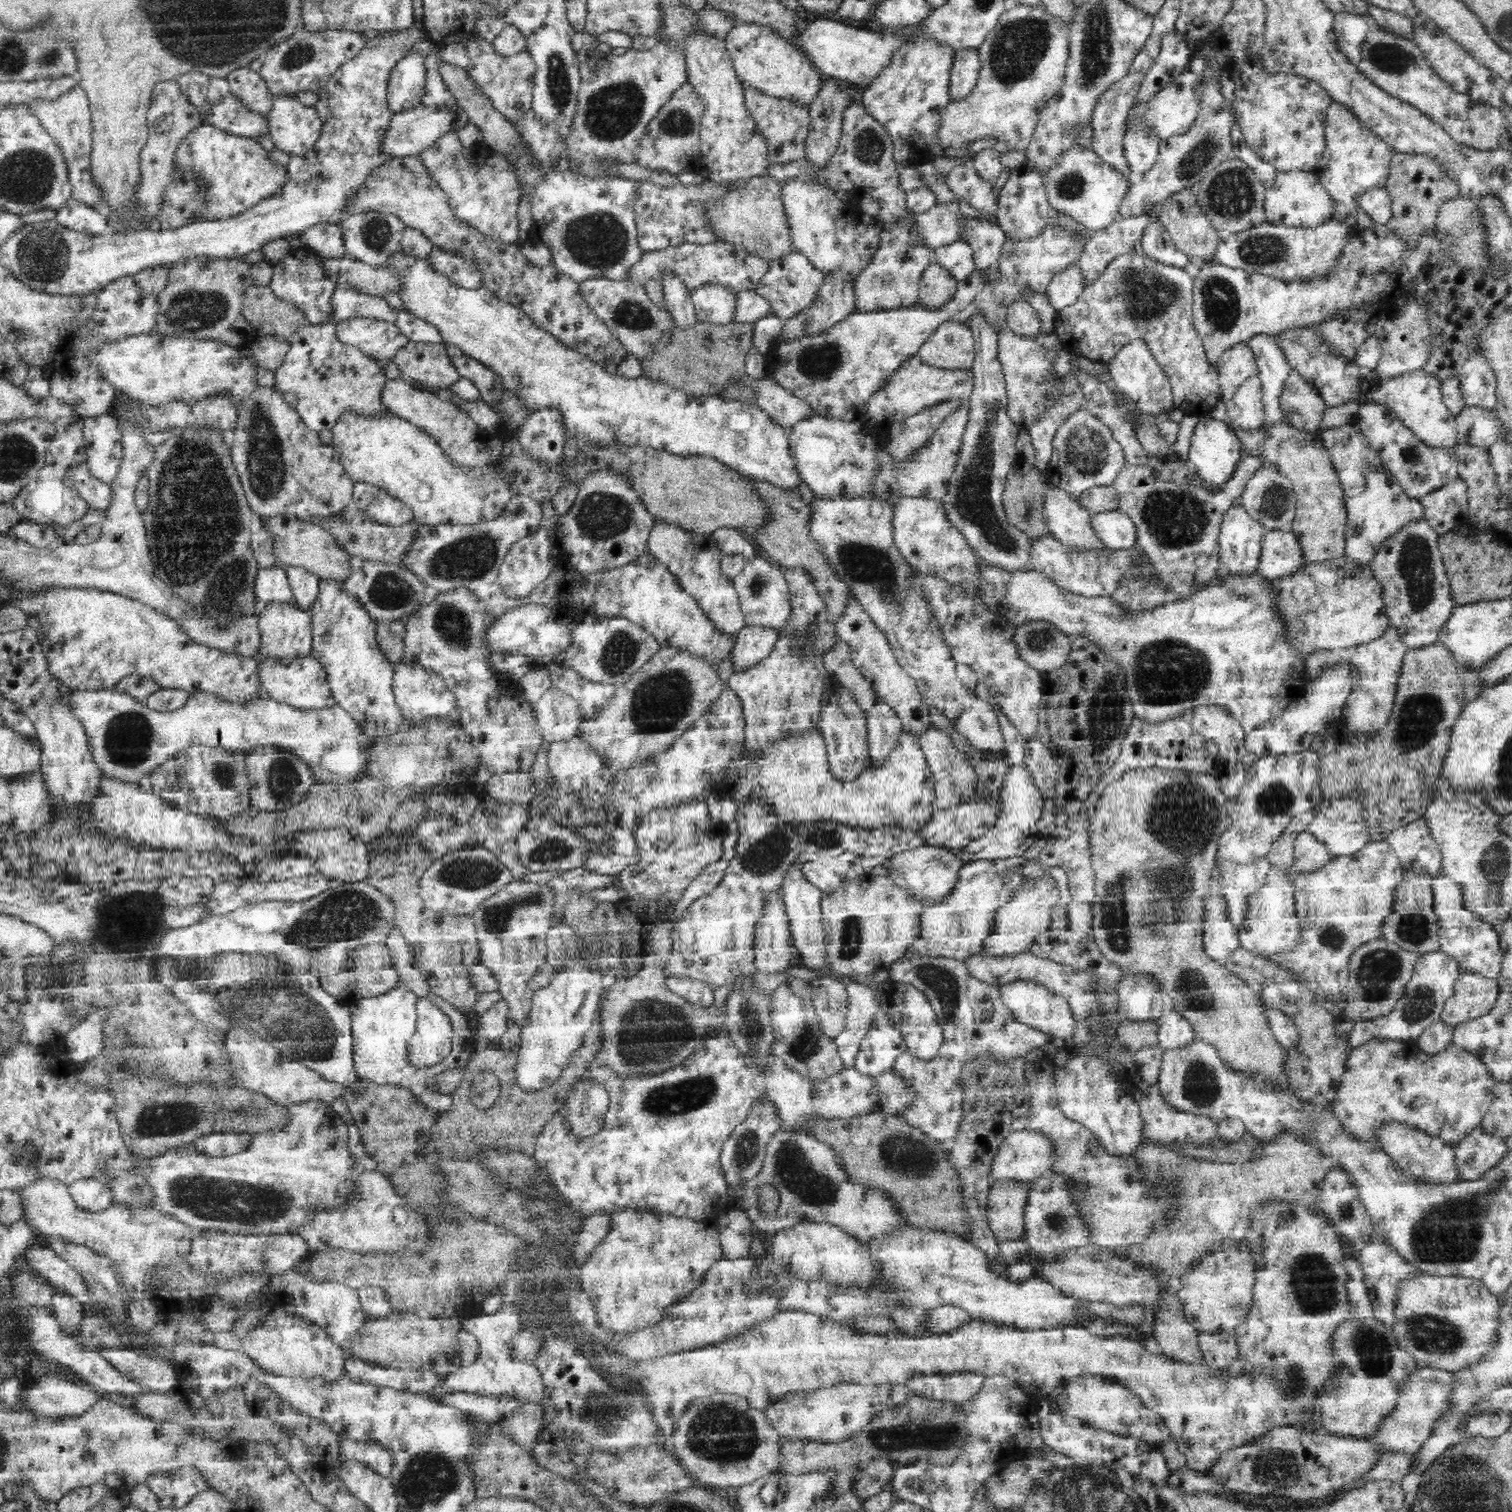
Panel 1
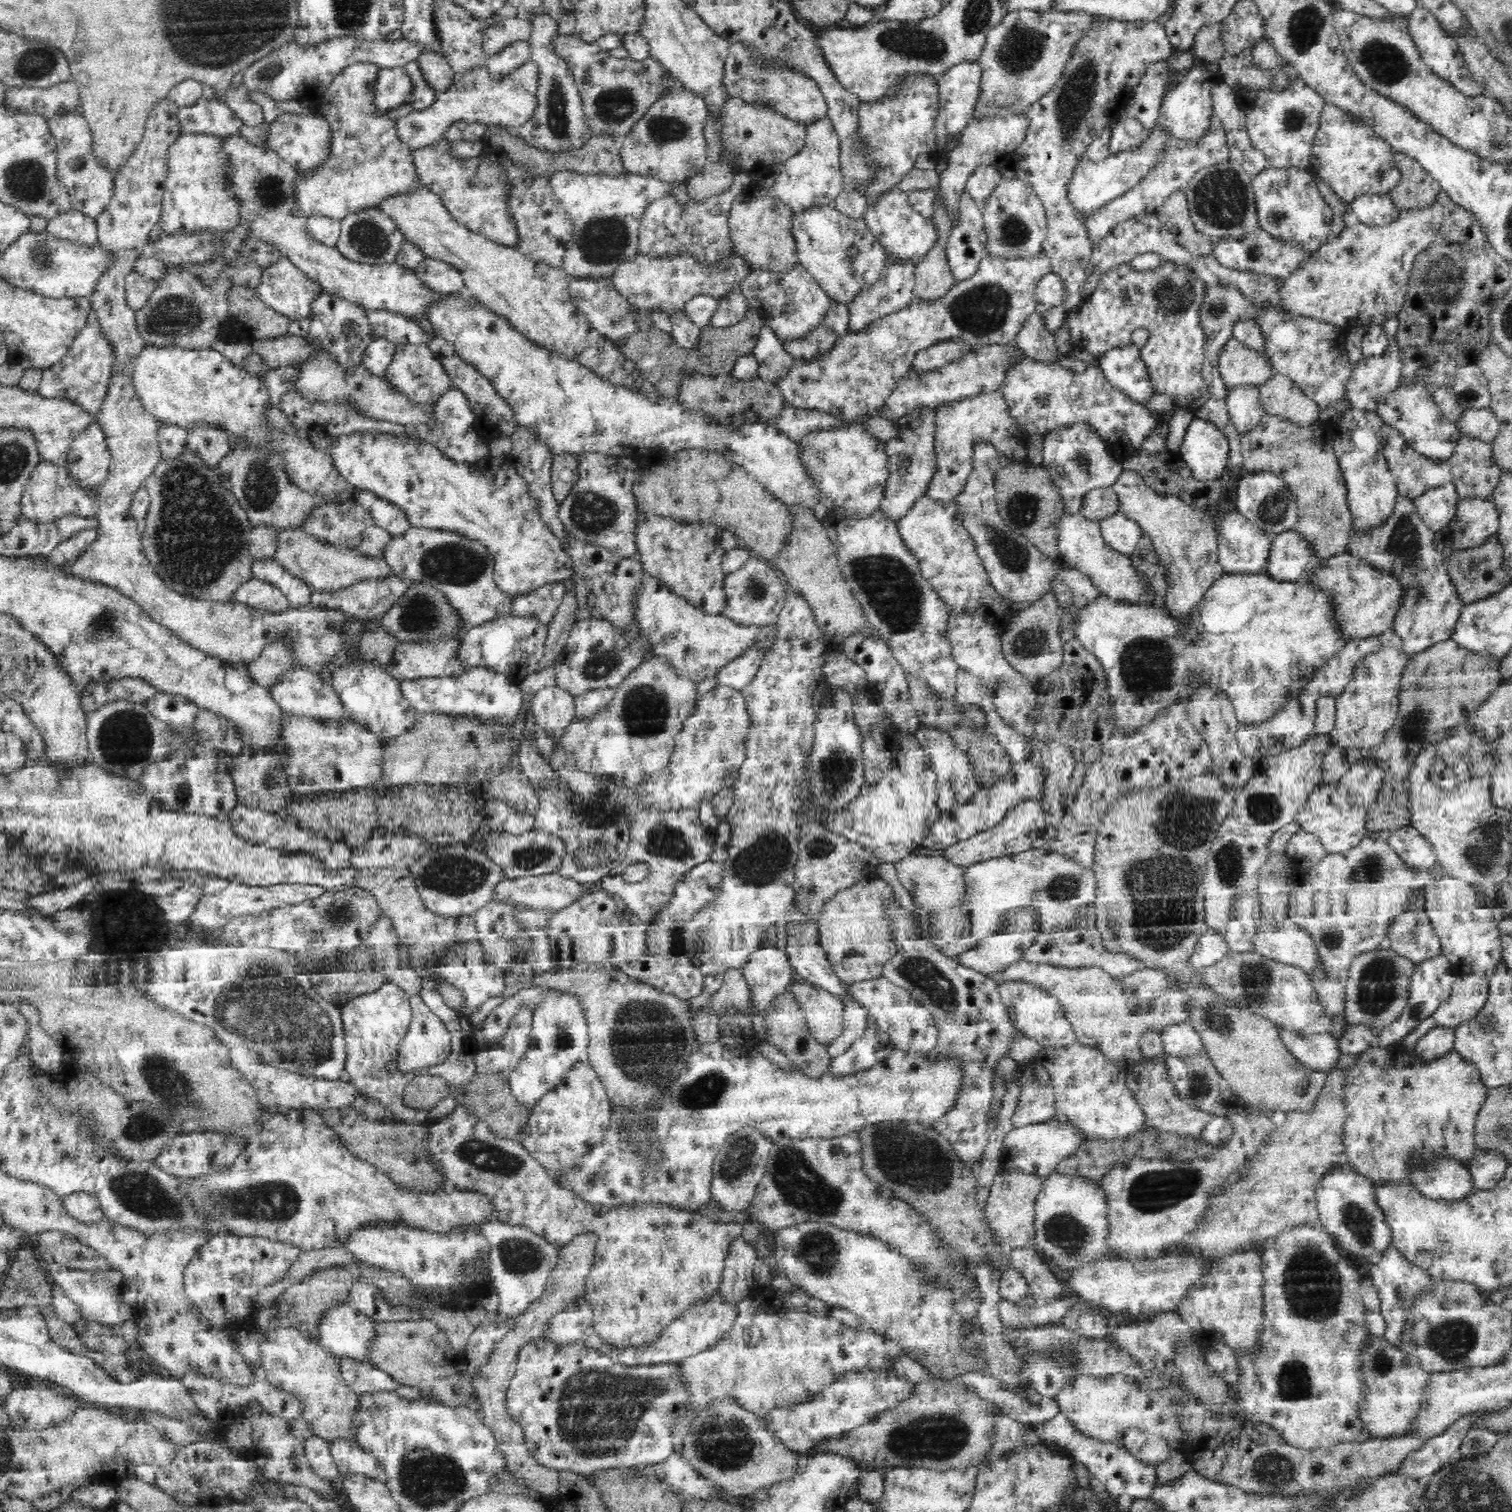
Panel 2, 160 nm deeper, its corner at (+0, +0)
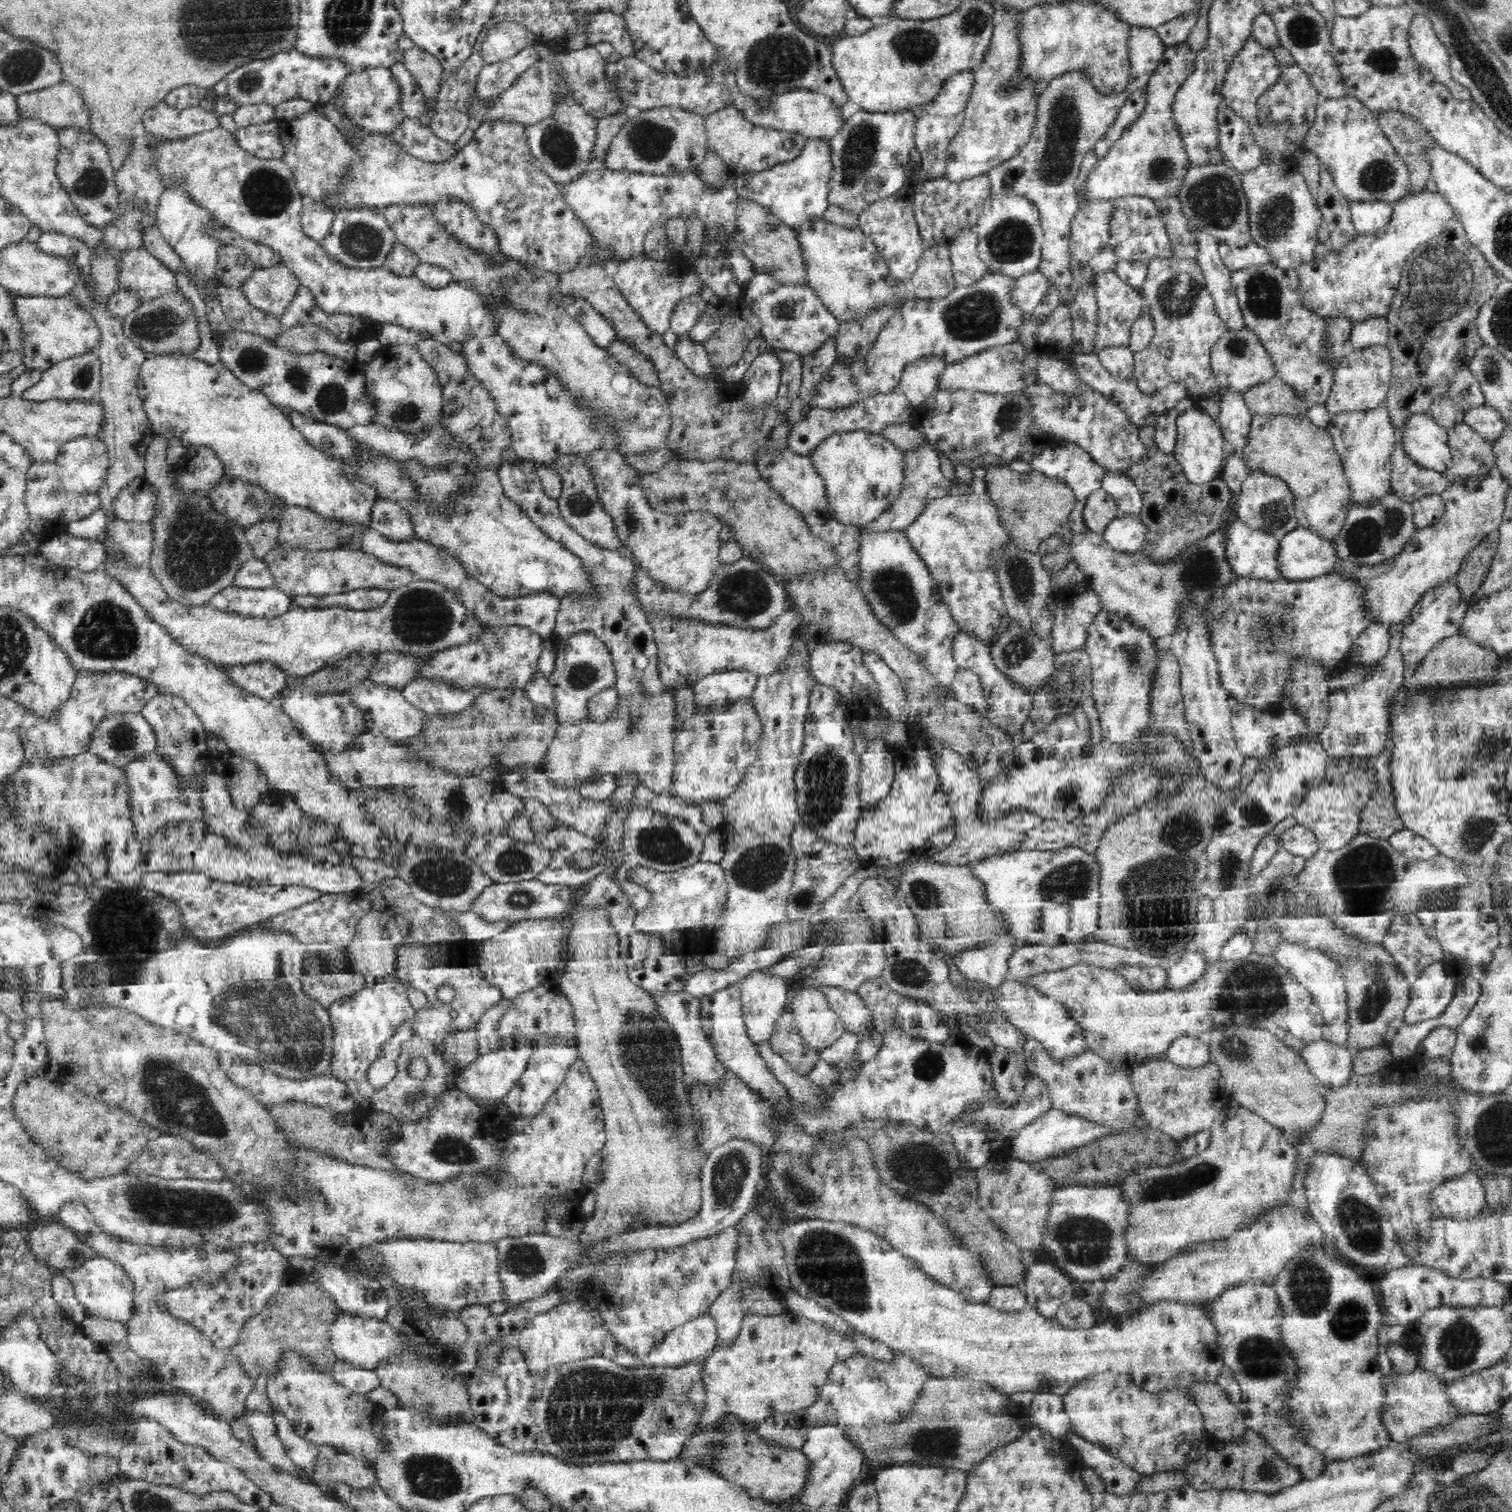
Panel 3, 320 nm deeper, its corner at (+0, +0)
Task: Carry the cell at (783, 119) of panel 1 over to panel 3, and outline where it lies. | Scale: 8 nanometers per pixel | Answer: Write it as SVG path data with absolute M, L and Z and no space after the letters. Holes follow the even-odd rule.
M727 106L705 116L709 150L718 155L737 176L760 172L797 157L808 138L786 129L764 127L744 117L735 106Z

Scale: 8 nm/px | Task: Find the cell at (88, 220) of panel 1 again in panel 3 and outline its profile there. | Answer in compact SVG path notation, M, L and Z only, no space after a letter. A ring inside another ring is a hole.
M43 232L38 240L38 247L54 255L72 257L82 267L85 275L90 274L92 245L86 243L84 239L62 232Z

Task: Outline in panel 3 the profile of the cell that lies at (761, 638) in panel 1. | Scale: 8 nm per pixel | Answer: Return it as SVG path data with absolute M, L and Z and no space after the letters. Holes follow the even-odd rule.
M731 668L701 678L694 686L696 705L701 709L722 710L735 700L753 693L759 676L745 668Z

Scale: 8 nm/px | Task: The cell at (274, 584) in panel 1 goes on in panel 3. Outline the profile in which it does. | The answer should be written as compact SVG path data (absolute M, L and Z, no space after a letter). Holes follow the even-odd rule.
M232 585L218 592L208 605L244 616L275 617L288 612L291 602L292 597L276 586L259 589Z

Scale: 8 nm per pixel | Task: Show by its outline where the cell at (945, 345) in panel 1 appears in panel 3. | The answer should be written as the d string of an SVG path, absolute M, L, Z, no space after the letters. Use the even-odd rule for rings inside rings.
M929 354L905 366L898 390L902 392L915 409L925 398L937 389L939 376L946 368L944 357Z

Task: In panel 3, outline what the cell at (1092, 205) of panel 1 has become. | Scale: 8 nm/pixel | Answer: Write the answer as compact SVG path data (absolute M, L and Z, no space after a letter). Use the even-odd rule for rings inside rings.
M1187 42L1167 46L1153 75L1146 95L1146 110L1140 118L1122 132L1122 138L1112 144L1105 157L1085 176L1081 198L1090 201L1110 201L1125 196L1147 196L1153 200L1178 195L1187 173L1187 152L1175 127L1171 106L1176 92L1195 69L1196 53Z

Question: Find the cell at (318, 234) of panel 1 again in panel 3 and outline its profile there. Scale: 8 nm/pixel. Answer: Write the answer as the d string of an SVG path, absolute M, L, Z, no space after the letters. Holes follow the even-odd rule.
M303 197L302 227L304 233L319 243L329 235L336 218L335 211L328 208L323 202L314 200L314 197Z

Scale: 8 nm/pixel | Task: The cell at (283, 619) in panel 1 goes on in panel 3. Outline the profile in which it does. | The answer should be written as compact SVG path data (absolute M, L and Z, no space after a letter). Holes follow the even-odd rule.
M263 660L238 666L225 666L234 683L248 689L248 692L261 696L264 699L276 700L290 679L288 673L278 667L273 660Z

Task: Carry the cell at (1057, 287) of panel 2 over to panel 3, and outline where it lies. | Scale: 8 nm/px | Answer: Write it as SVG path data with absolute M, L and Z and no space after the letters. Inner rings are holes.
M1040 270L1020 276L1017 278L1017 288L1013 290L1013 301L1018 307L1031 313L1044 302L1052 284Z

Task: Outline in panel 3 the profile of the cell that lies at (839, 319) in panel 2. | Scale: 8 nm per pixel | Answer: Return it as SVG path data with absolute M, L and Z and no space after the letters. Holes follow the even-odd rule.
M828 337L816 350L801 354L803 362L802 386L799 396L810 401L815 396L815 386L837 361L836 337Z

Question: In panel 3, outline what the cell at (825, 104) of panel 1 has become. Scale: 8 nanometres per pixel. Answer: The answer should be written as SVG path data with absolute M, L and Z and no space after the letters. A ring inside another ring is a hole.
M810 137L797 157L760 172L737 175L734 185L738 196L770 208L785 224L798 228L803 221L825 214L830 206L830 180L833 172L832 139Z

